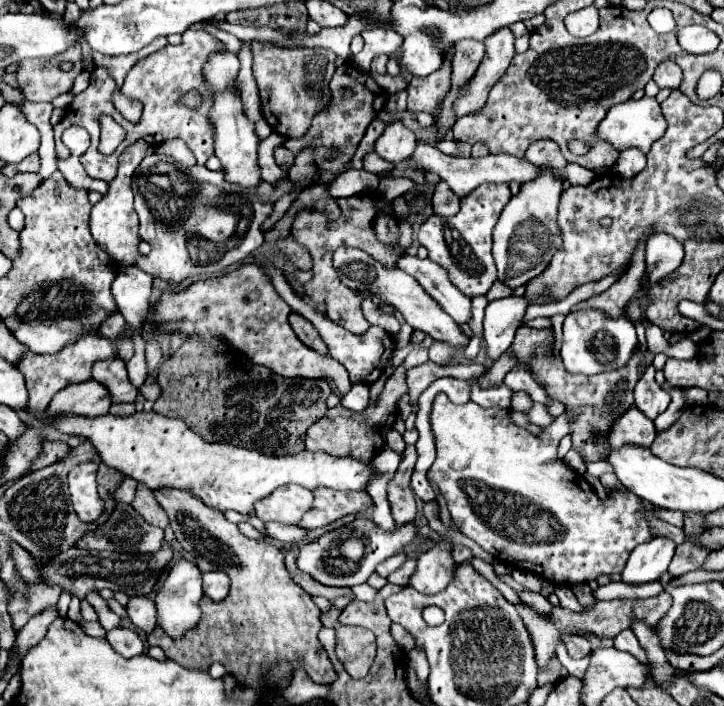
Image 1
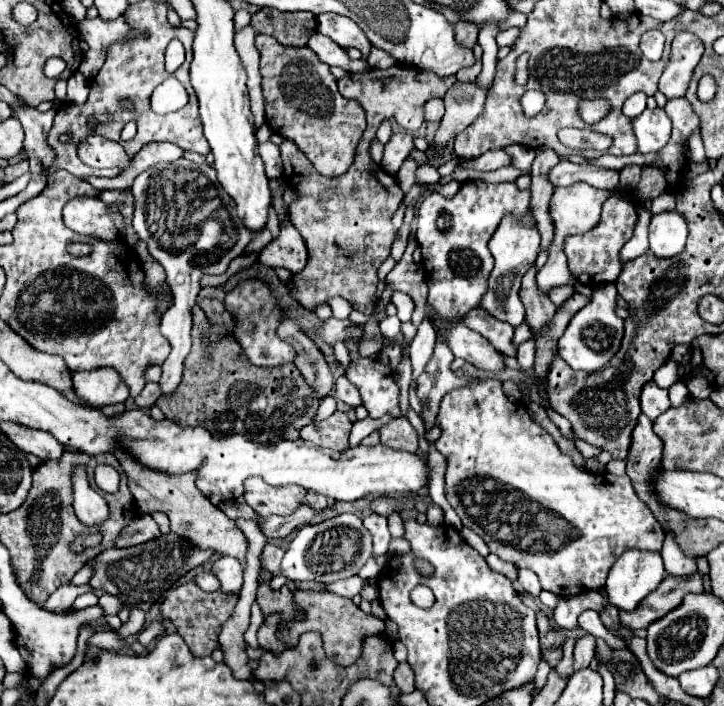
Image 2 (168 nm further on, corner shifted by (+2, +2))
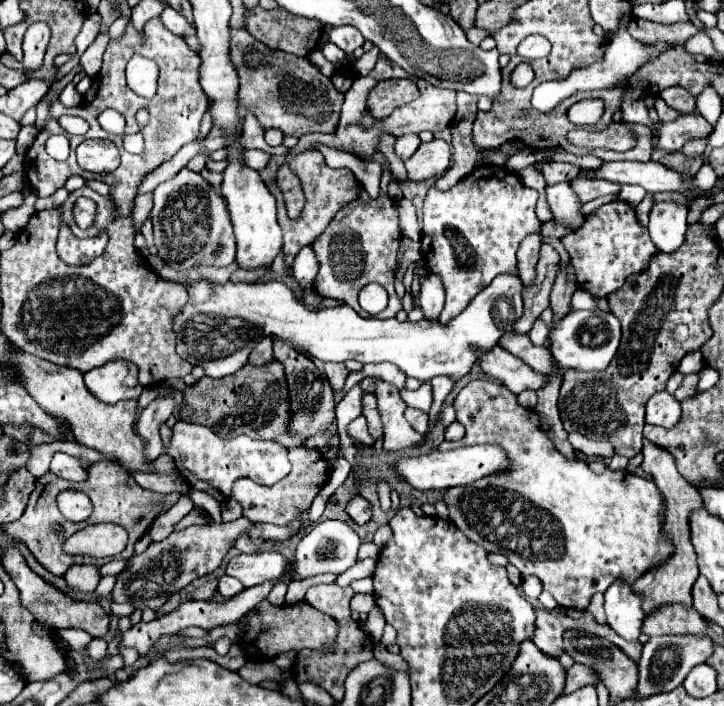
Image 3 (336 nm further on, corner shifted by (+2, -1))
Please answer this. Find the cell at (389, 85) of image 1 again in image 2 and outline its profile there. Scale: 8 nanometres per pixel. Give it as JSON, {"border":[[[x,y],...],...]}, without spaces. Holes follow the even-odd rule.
{"border":[[[314,32],[314,36],[310,36],[308,46],[318,54],[318,58],[322,62],[326,62],[330,66],[340,66],[346,72],[358,72],[358,74],[362,74],[362,72],[368,72],[372,68],[362,58],[360,60],[350,60],[344,48],[340,48],[334,40],[330,40],[328,36],[324,36],[320,32]]]}

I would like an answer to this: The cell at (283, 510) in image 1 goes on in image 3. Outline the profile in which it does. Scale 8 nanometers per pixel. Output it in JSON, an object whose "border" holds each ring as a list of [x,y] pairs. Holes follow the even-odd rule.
{"border":[[[294,445],[294,447],[288,447],[288,455],[290,455],[292,471],[280,483],[276,483],[272,487],[258,485],[258,483],[254,483],[250,479],[238,479],[238,483],[234,483],[230,497],[240,503],[242,515],[248,517],[252,523],[290,525],[304,511],[310,509],[312,501],[320,495],[320,491],[328,483],[330,463],[326,463],[326,459],[324,459],[322,453],[318,453],[314,449],[308,449],[306,445]]]}

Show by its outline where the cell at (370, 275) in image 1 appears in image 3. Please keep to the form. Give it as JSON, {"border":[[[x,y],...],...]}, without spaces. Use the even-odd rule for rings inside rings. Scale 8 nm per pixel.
{"border":[[[498,345],[492,351],[488,351],[486,355],[482,355],[480,365],[488,377],[500,379],[516,395],[526,389],[538,391],[548,383],[546,375],[538,375],[522,359],[514,357],[512,353],[508,353],[506,349],[502,349]]]}

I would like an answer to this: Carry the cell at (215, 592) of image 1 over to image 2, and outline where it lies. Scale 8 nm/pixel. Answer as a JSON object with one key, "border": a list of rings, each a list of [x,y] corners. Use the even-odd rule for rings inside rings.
{"border":[[[218,558],[210,570],[220,580],[220,592],[240,592],[242,566],[236,558]]]}

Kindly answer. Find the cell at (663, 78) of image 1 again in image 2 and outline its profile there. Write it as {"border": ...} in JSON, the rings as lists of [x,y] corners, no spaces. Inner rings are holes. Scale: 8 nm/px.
{"border":[[[680,32],[673,40],[670,52],[670,64],[664,68],[658,90],[666,98],[684,96],[688,82],[692,78],[694,66],[700,62],[704,52],[702,42],[689,32]]]}

